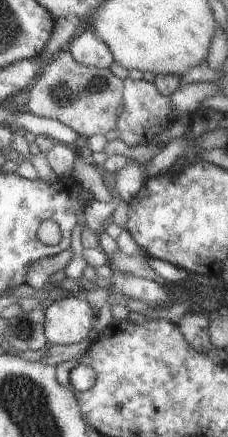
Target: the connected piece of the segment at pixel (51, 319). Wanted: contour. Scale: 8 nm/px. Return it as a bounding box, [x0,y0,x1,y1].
[44,297,96,345]

